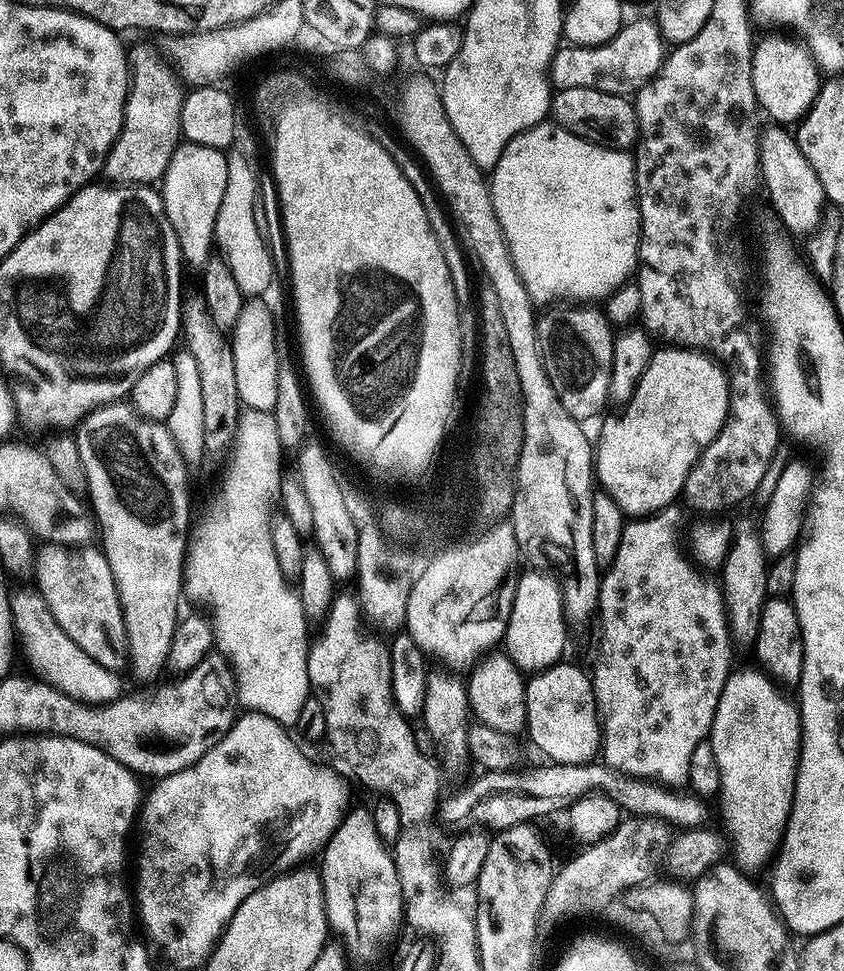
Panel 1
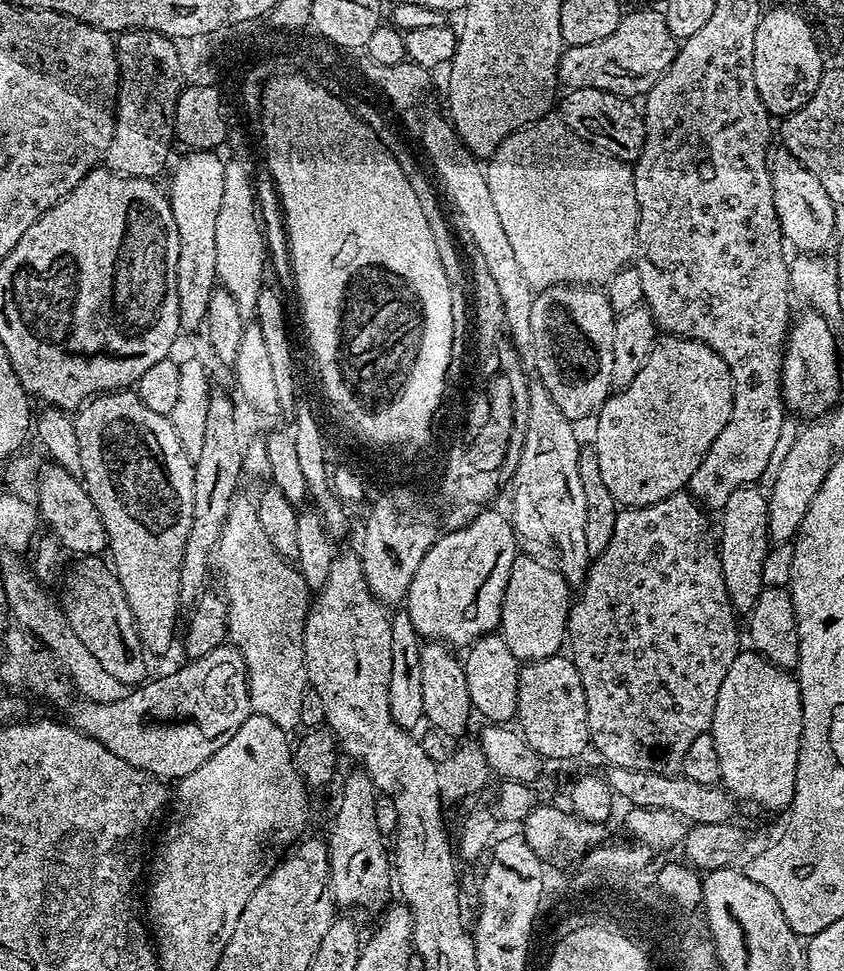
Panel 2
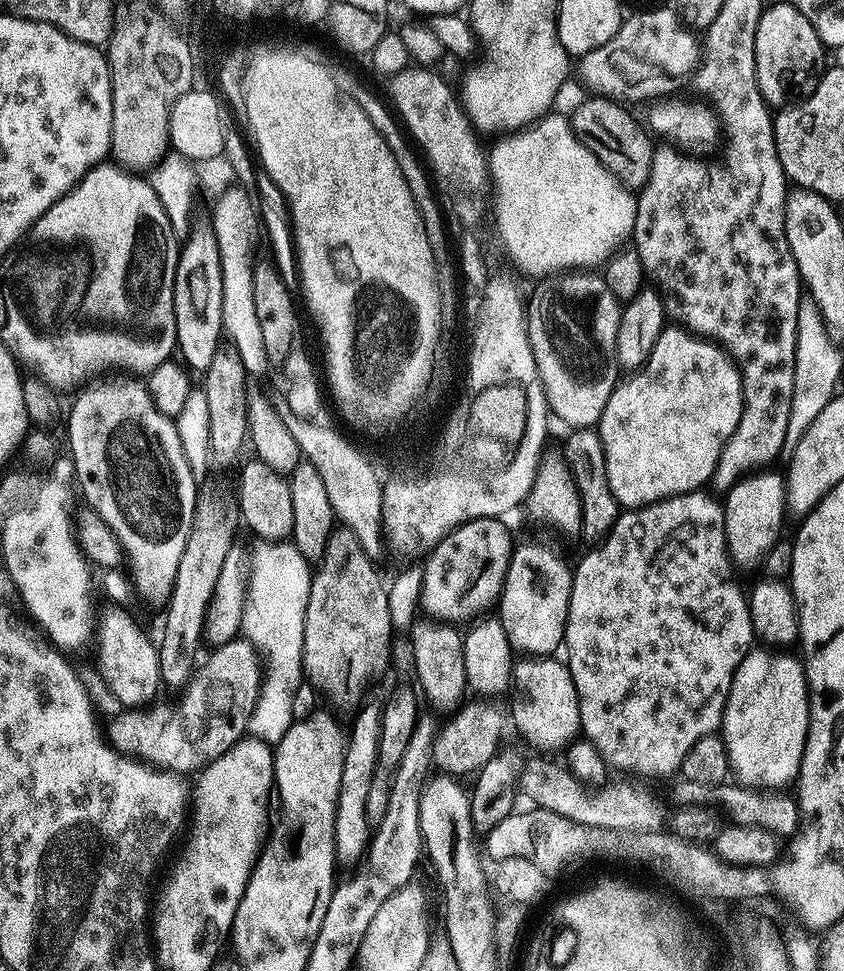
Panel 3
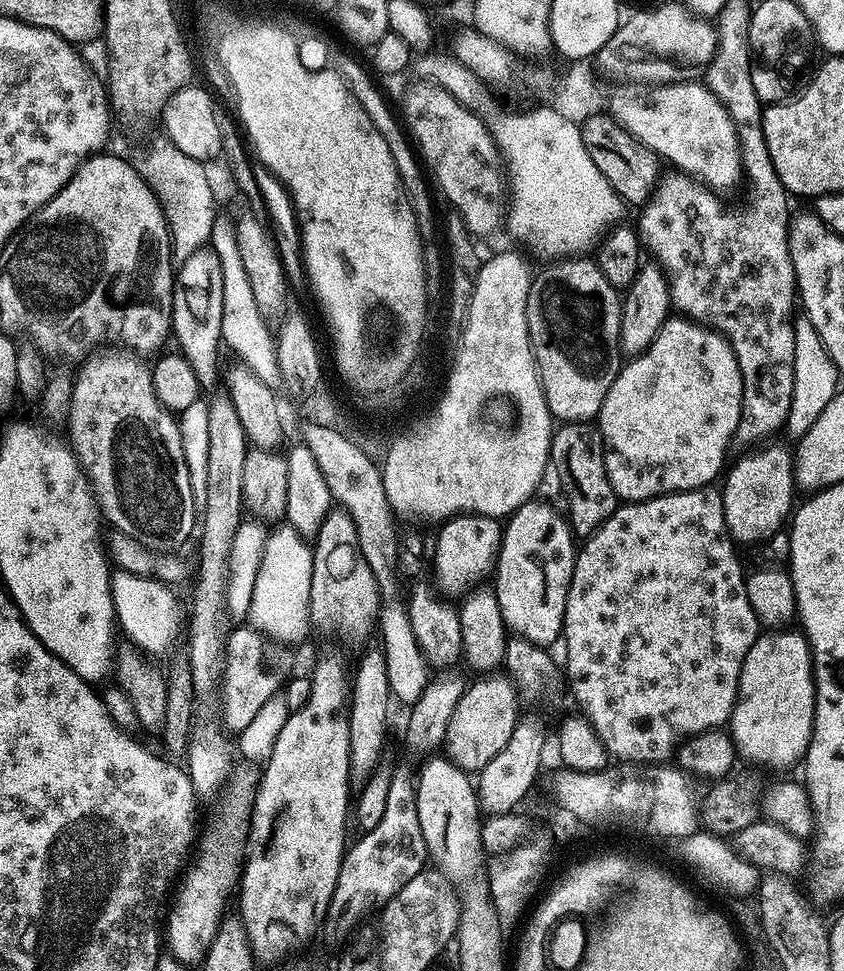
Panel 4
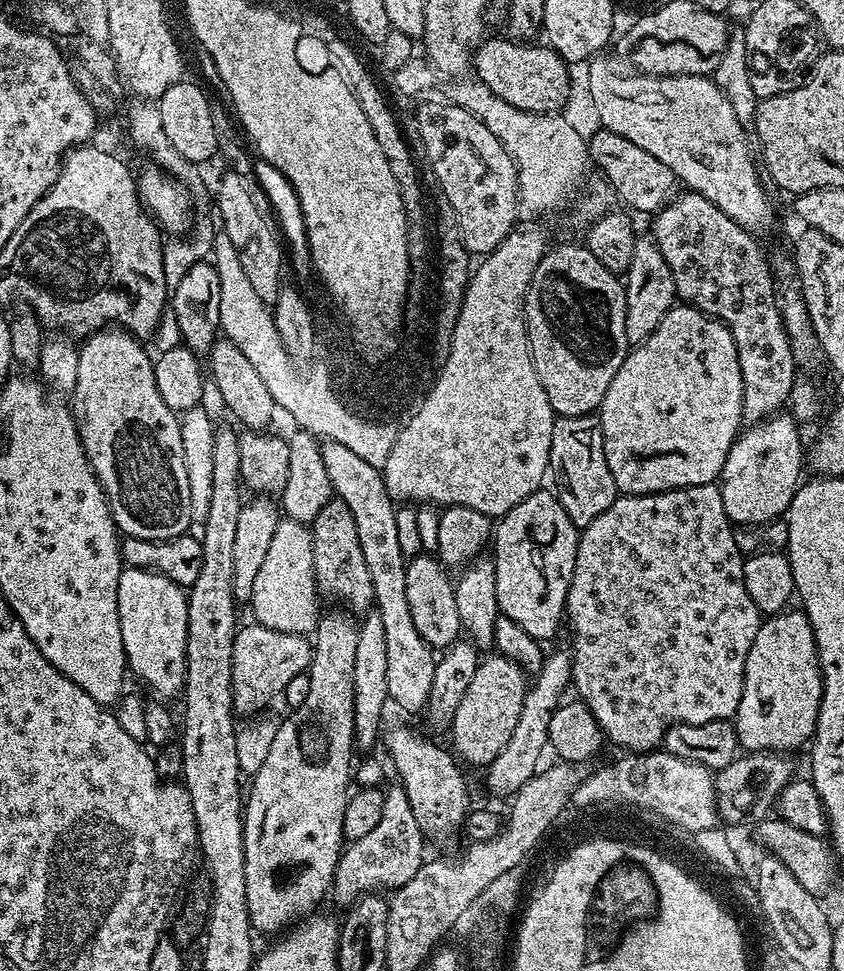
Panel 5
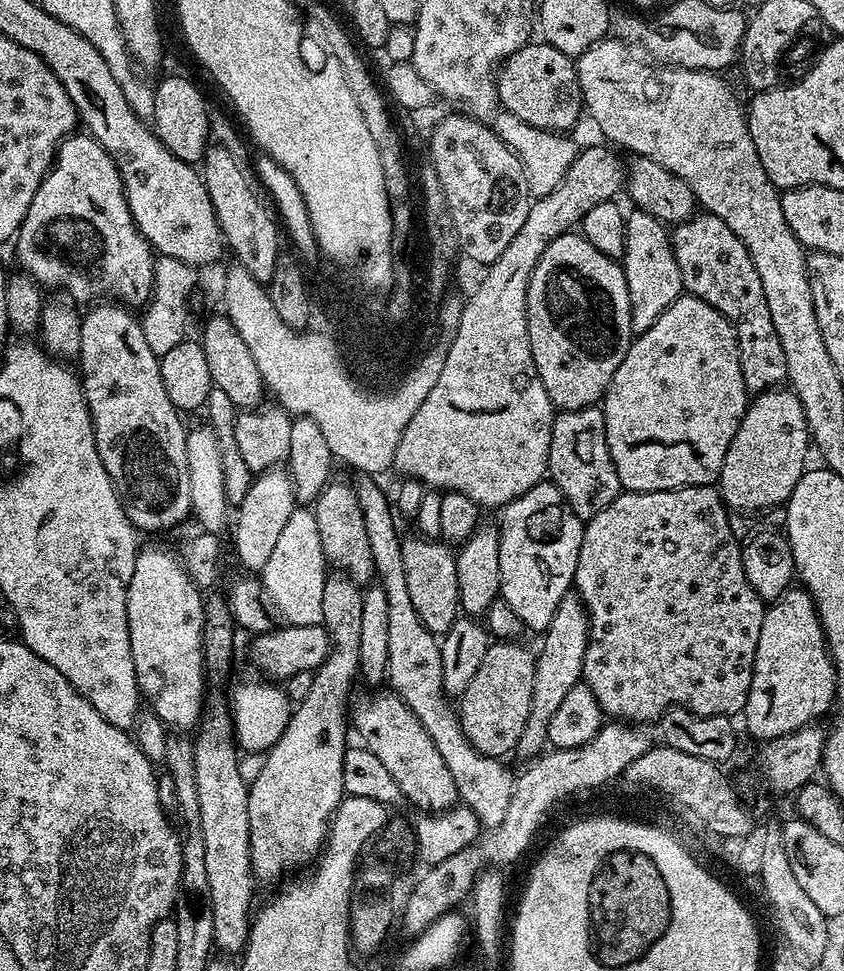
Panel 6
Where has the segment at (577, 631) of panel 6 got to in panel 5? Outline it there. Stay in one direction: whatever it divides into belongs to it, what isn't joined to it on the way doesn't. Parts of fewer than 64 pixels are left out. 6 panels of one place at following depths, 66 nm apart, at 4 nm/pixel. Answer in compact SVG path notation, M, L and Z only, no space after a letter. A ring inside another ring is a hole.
M567 651L548 652L541 662L541 668L531 677L525 687L522 698L522 714L518 714L518 723L510 733L510 742L502 749L502 754L494 758L494 762L487 765L488 788L492 792L508 792L515 794L520 787L541 767L540 755L544 748L549 747L548 731L550 718L554 710L559 708L565 699L564 691L569 691L572 682L572 657ZM564 696L564 697L563 697Z

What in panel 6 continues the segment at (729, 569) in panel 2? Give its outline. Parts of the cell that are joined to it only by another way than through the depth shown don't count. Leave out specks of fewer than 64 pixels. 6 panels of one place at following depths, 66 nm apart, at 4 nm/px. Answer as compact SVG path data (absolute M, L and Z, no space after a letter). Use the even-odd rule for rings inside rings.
M779 387L759 393L744 409L744 417L740 419L738 430L726 450L718 481L720 497L729 509L741 508L744 512L752 512L755 508L771 510L783 505L805 474L806 465L809 463L808 448L810 452L806 414L795 392Z

